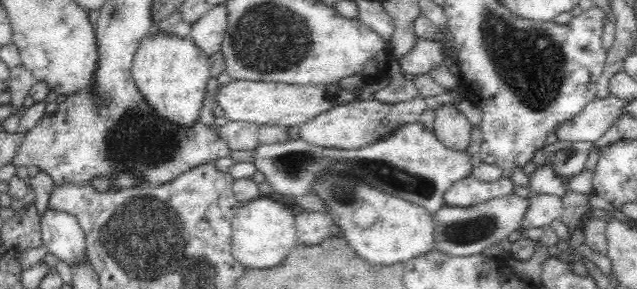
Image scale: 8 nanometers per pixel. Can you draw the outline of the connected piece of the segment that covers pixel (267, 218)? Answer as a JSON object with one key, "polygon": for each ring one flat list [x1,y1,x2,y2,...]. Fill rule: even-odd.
{"polygon":[[258,196,241,204,231,220,231,253,238,262,248,268,272,268,290,254,296,246,296,212,286,204,288,202,274,201,269,196]]}

